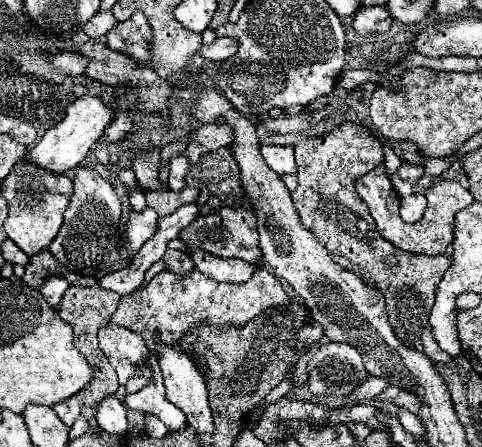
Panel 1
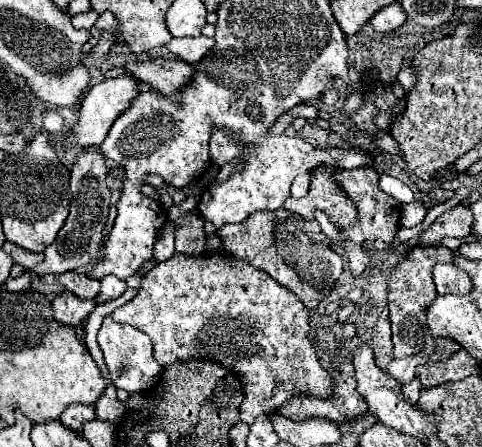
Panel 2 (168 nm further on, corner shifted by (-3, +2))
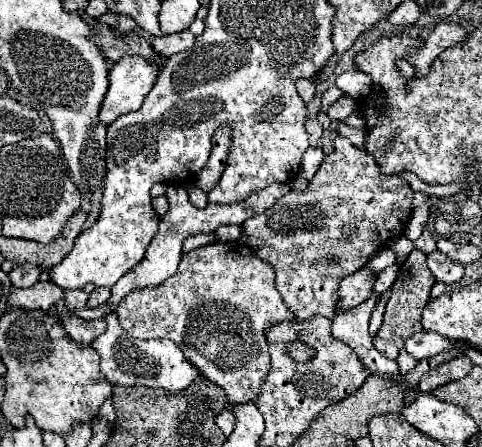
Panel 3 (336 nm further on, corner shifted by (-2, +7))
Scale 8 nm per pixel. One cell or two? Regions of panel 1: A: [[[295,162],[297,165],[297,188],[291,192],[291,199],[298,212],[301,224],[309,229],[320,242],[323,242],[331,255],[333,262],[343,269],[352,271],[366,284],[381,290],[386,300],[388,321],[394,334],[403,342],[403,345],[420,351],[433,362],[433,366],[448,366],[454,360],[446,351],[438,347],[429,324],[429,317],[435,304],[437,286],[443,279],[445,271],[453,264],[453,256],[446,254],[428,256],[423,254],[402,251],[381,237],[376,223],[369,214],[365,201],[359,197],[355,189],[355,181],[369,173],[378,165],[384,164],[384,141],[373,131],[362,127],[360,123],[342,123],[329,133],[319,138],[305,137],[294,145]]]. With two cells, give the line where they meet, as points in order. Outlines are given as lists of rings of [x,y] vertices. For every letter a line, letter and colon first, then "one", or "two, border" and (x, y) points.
A: one

